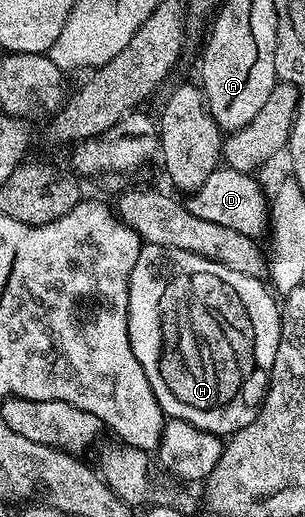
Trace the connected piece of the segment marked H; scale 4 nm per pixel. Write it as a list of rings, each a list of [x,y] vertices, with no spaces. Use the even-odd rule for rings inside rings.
[[[141,244],[140,254],[134,263],[134,271],[130,271],[128,276],[128,334],[130,335],[130,347],[134,351],[134,359],[142,367],[154,395],[158,399],[160,409],[164,412],[165,418],[174,421],[185,421],[207,433],[217,435],[231,435],[238,432],[242,427],[246,427],[252,422],[254,416],[254,401],[252,405],[252,381],[244,377],[240,381],[240,389],[232,393],[232,369],[236,373],[248,373],[252,365],[248,362],[248,356],[252,353],[252,361],[264,372],[264,375],[271,374],[274,367],[274,355],[278,351],[280,342],[280,310],[277,298],[270,292],[269,286],[259,277],[242,275],[242,271],[230,271],[222,263],[212,261],[202,255],[194,255],[190,251],[181,249],[167,249],[161,245]]]

